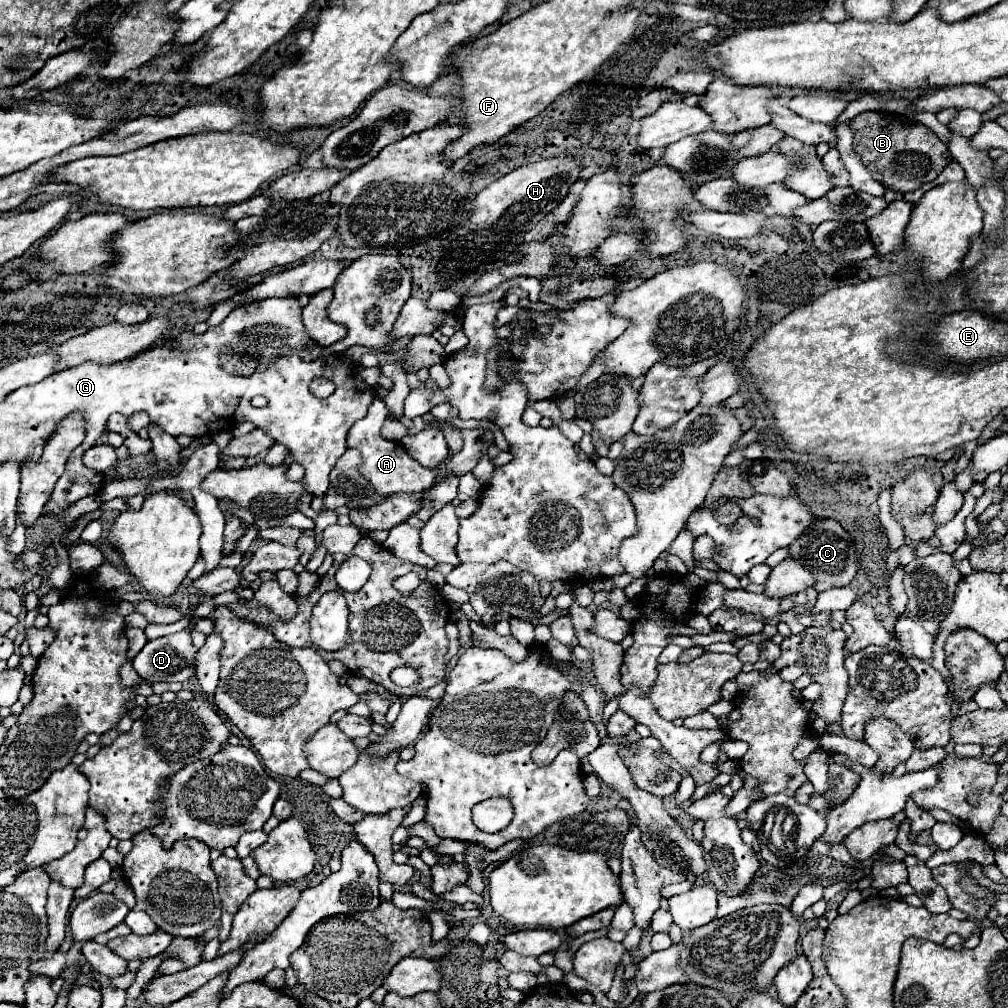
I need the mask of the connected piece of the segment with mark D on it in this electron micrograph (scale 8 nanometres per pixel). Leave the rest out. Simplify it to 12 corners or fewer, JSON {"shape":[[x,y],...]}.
{"shape":[[182,630],[148,640],[132,660],[148,682],[176,682],[196,666]]}

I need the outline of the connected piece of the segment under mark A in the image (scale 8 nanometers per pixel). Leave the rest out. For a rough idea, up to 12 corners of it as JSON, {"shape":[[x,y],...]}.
{"shape":[[358,420],[348,446],[378,494],[422,492],[434,468],[412,460],[380,426]]}

